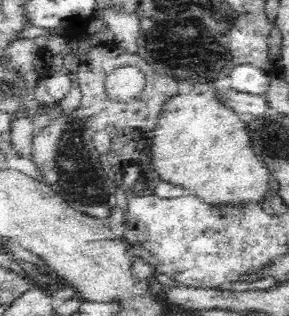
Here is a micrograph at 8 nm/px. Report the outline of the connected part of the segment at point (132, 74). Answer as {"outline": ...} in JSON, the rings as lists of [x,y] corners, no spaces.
{"outline":[[[123,66],[107,73],[102,86],[109,100],[133,104],[145,92],[145,73],[137,67]]]}

